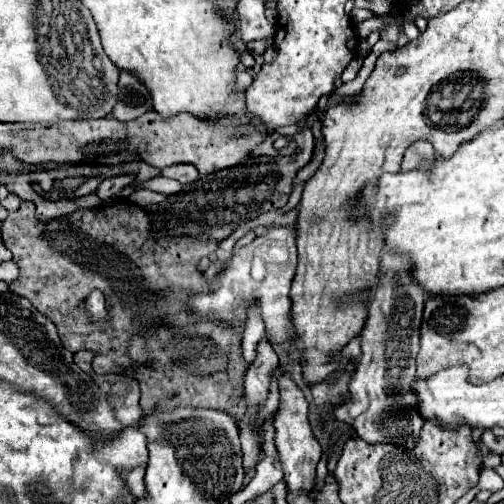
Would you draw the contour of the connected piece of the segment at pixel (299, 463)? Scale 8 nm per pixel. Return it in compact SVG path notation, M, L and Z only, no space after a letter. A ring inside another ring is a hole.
M275 370L273 376L279 382L279 392L281 392L281 402L279 408L275 412L273 418L273 426L275 426L275 446L279 452L279 460L281 460L281 468L285 474L285 482L289 486L289 492L293 490L303 490L305 494L313 488L313 478L315 478L315 468L317 462L321 458L321 446L315 440L307 414L309 414L309 404L303 396L303 392L299 390L299 386L293 382L293 378L281 370Z

